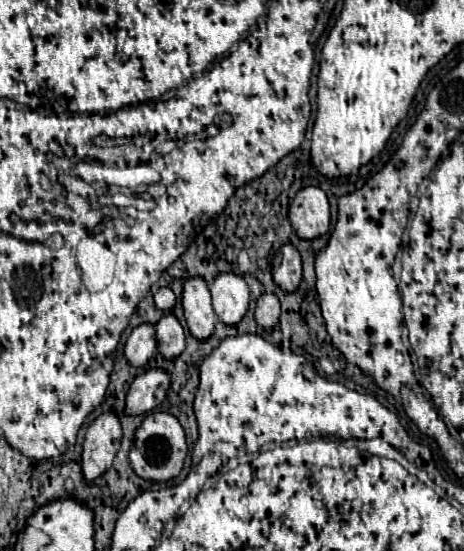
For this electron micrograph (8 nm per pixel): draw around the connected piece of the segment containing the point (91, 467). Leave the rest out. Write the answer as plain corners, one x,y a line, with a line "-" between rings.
115,411
101,413
85,433
83,443
83,475
85,481
93,483
99,475
109,469
119,447
121,447
123,429

